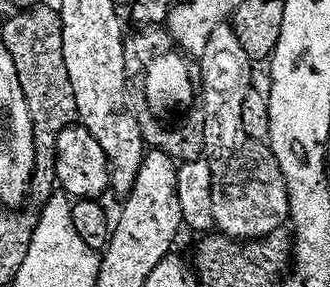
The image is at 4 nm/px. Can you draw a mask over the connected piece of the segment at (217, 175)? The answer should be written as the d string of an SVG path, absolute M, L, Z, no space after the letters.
M224 22L217 24L215 30L211 30L211 38L207 38L207 46L203 46L203 54L199 58L201 64L201 78L199 74L199 109L201 114L200 126L203 130L203 142L205 143L204 157L206 162L211 166L211 212L213 214L213 222L216 231L223 236L229 236L233 240L260 240L278 231L289 218L289 195L287 194L287 186L283 178L283 172L279 170L279 162L275 158L275 154L270 150L268 143L260 140L253 140L245 131L241 129L241 119L243 118L243 98L247 98L247 94L251 91L249 84L253 80L253 68L247 50L243 50L241 39L237 37L237 30L232 23Z

